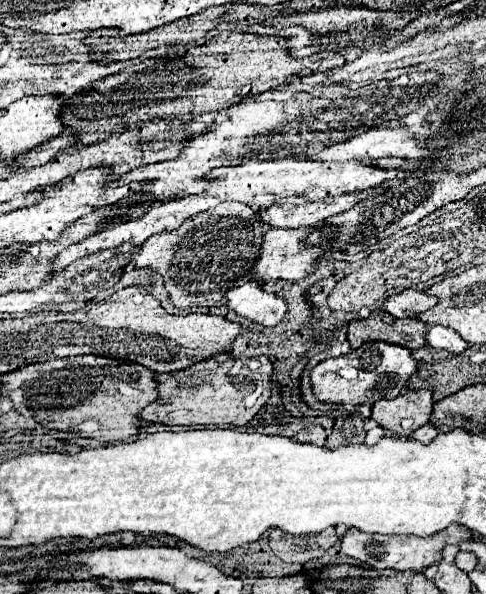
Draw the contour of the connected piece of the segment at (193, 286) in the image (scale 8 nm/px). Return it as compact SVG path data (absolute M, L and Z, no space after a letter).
M223 203L215 209L199 213L175 231L163 231L149 237L141 249L131 257L135 269L153 267L163 277L169 299L179 309L225 305L223 291L235 287L237 279L247 279L259 247L263 243L263 229L257 221L257 211L243 203Z

